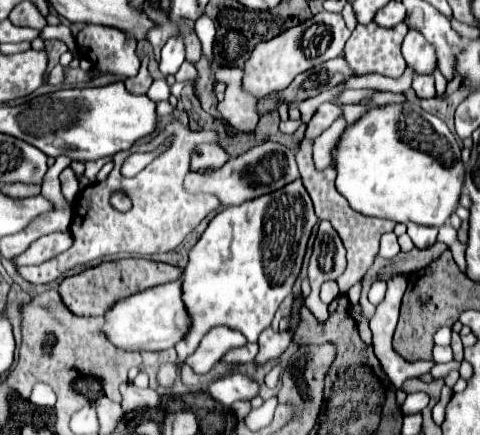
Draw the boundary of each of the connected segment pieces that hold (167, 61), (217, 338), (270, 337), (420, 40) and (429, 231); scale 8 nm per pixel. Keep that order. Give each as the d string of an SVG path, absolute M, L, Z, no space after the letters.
M171 37L161 50L159 69L163 77L175 75L183 61L185 61L185 47L181 45L181 37Z
M217 325L203 335L199 347L185 359L185 363L195 373L207 373L211 369L211 365L219 363L219 359L223 357L225 351L229 351L233 347L241 347L245 343L247 341L243 337L243 333L239 333L237 329L231 329L227 325Z
M291 311L291 315L289 315L289 327L287 327L285 331L273 331L271 327L265 329L265 331L261 333L259 341L257 341L259 353L257 353L257 357L253 359L253 363L255 363L255 365L265 365L267 361L279 359L279 357L285 353L285 349L289 347L291 337L293 337L299 321L301 321L299 313Z
M409 29L409 33L405 35L401 53L403 53L403 59L407 61L407 67L411 67L415 75L421 75L421 73L431 75L437 69L435 47L417 29Z
M407 223L407 235L411 237L413 245L417 249L427 249L435 243L437 237L437 227L425 227L425 225L417 225L417 223Z

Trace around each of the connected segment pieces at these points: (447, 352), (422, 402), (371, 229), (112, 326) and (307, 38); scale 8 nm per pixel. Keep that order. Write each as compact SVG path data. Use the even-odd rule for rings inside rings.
M434 346L433 360L435 363L449 363L453 361L453 352L450 346Z
M423 391L416 392L407 395L407 399L401 405L401 409L403 409L405 415L409 415L409 413L421 413L421 409L425 409L427 403L429 403L429 395Z
M305 139L301 141L301 149L297 151L297 165L299 165L299 173L301 173L301 181L305 181L305 189L313 199L313 207L315 207L315 215L319 219L327 219L333 229L339 233L345 249L347 249L347 269L345 273L337 279L337 285L341 289L341 293L345 293L351 285L355 285L365 273L367 269L373 265L373 259L379 251L379 239L385 231L393 231L395 223L389 219L377 219L377 217L367 217L361 215L353 209L349 209L349 203L345 201L345 197L341 197L335 189L335 173L333 173L333 165L327 167L325 171L317 171L313 167L313 157L311 157L311 145L313 141Z
M179 281L157 285L125 297L111 305L111 309L103 315L105 323L101 327L103 335L119 349L141 353L141 351L165 351L175 347L181 335L189 331L189 315L181 305L181 287Z
M321 11L321 13L313 15L311 19L285 29L283 33L275 35L273 39L257 43L243 67L243 79L241 79L243 91L251 93L255 99L265 99L273 93L281 93L283 89L287 89L291 85L291 81L299 73L307 71L319 63L325 63L333 57L339 57L343 53L345 41L349 39L349 33L351 31L345 27L345 21L339 13Z

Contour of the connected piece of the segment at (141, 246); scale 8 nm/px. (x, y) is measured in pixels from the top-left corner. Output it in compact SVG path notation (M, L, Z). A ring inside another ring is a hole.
M171 117L171 121L165 125L163 131L153 135L147 141L137 141L129 151L117 153L113 157L113 171L103 183L95 183L85 187L73 201L73 223L71 223L71 235L75 239L73 247L65 253L41 263L41 265L18 267L18 273L29 283L49 283L59 279L65 271L73 269L75 265L115 255L115 253L139 253L139 255L153 255L153 253L167 253L175 249L197 225L203 217L207 217L211 211L221 207L217 197L213 195L189 195L183 191L183 177L189 171L189 157L193 151L193 145L199 141L213 141L217 143L217 133L213 131L189 131L177 117ZM169 135L175 135L173 145L153 159L143 171L139 171L133 179L125 179L119 169L121 163L131 153L145 153L153 151L161 145L161 141ZM123 189L131 201L133 207L127 213L119 213L109 205L109 197L113 191Z

